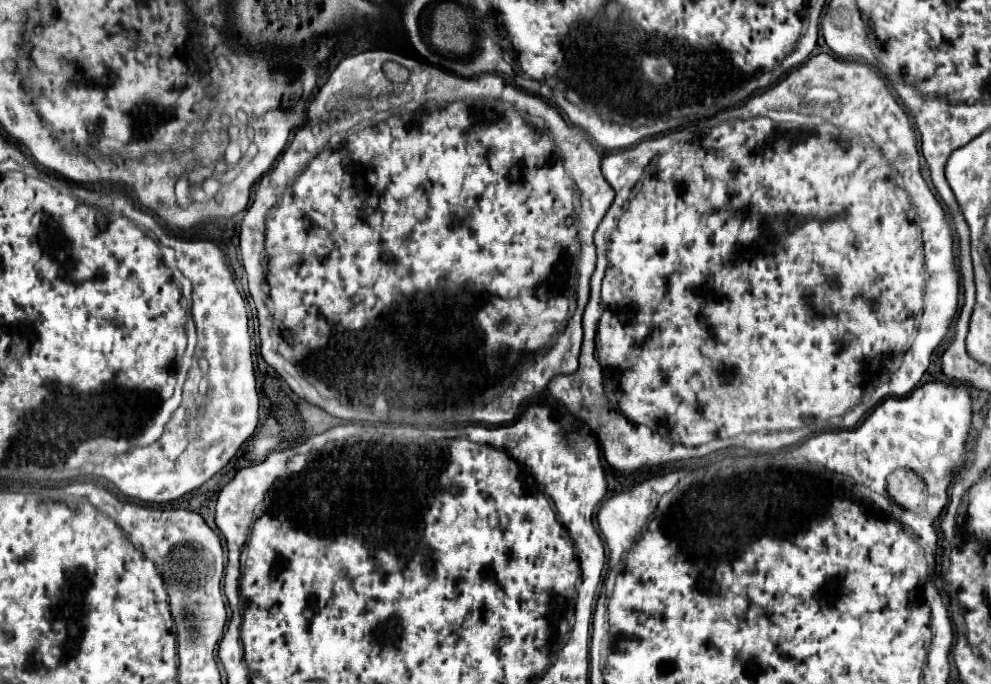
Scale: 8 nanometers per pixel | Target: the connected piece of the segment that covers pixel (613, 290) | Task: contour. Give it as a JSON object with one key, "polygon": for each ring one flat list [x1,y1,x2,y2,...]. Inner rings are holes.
{"polygon":[[822,53,822,54,818,54,818,55,816,55,816,56,819,56,819,58,821,58,821,66,828,66,828,70,830,70,830,78,828,78,828,80,830,80,830,88,834,88,834,90,836,90,836,92,838,92,838,94,840,94,840,100,838,100,838,108,836,108,836,112,838,112,838,118,840,118,840,124,842,124,842,126,844,126,844,128,848,128,848,130,852,130,852,132,858,132,858,134,868,134,868,136,870,136,870,138,872,138,872,140,874,140,874,144,876,144,876,146,878,146,878,148,880,148,880,150,882,150,882,152,884,152,884,154,882,154,882,152,880,152,880,150,878,150,878,148,876,148,876,150,874,150,874,148,872,148,872,146,866,146,866,144,858,144,858,146,856,146,856,144,848,144,848,146,846,146,846,144,840,144,840,142,836,142,836,138,832,138,832,136,830,136,830,134,824,134,824,132,822,132,822,128,826,128,826,126,832,126,832,124,824,124,824,126,818,126,818,128,814,128,814,130,800,130,800,128,794,128,794,130,788,130,788,128,782,128,782,126,780,126,780,124,774,124,774,122,772,122,772,120,770,120,770,118,760,118,760,120,756,120,756,118,750,118,750,120,740,120,740,118,732,118,732,120,724,120,724,122,720,122,720,124,716,124,716,126,704,126,704,128,702,128,702,126,694,126,694,128,686,128,686,130,685,130,685,129,680,129,680,131,681,131,681,132,678,132,678,133,680,133,680,134,681,134,681,138,680,138,680,140,678,140,678,134,668,134,668,136,662,136,662,138,654,138,654,140,644,140,644,141,642,141,642,142,640,142,640,144,638,144,638,146,634,146,634,148,626,148,626,150,620,150,620,152,614,152,614,154,610,154,610,156,606,156,606,158,604,158,604,160,602,160,602,174,604,174,604,178,606,178,606,180,608,180,608,184,610,184,610,186,612,186,612,188,614,188,614,192,616,192,616,200,614,200,614,204,612,204,612,206,610,206,610,210,608,210,608,212,606,212,606,216,604,216,604,220,602,220,602,222,600,222,600,226,598,226,598,230,596,230,596,234,594,234,594,242,596,242,596,252,598,252,598,262,596,262,596,270,594,270,594,276,592,276,592,282,590,282,590,286,592,286,592,292,590,292,590,302,588,302,588,306,586,306,586,312,584,312,584,318,582,318,582,328,584,328,584,342,582,342,582,354,580,354,580,368,578,368,578,370,576,370,576,372,574,372,574,374,570,374,570,376,556,376,556,378,552,378,552,382,550,382,550,384,548,384,548,392,550,392,550,396,552,396,552,398,554,398,554,400,555,400,555,401,556,401,556,402,557,402,557,404,558,404,558,405,559,405,559,406,560,406,560,407,562,407,562,408,563,408,563,409,566,409,566,411,568,411,568,414,569,414,569,415,570,415,570,416,572,416,572,419,569,419,569,420,573,420,573,421,575,421,575,422,576,422,576,423,580,423,580,424,583,424,583,425,584,425,584,426,588,426,588,428,590,428,590,430,592,430,592,434,594,434,594,436,596,436,596,438,598,438,598,442,600,442,600,446,602,446,602,452,604,452,604,458,606,458,606,462,608,462,608,464,610,464,610,466,612,466,612,468,616,468,616,470,618,470,618,472,624,472,624,474,632,474,632,472,636,472,636,470,640,470,640,468,648,468,648,466,660,466,660,464,666,464,666,462,674,462,674,460,682,460,682,458,698,458,698,456,706,456,706,454,708,454,708,452,712,452,712,450,716,450,716,448,718,448,718,446,716,446,716,444,718,444,718,442,710,442,710,444,706,444,706,446,700,446,700,448,688,448,688,446,682,446,682,444,672,444,672,442,668,442,668,440,664,440,664,438,662,438,662,436,660,436,660,434,654,434,654,432,650,432,650,428,652,428,652,430,656,430,656,428,658,428,658,420,660,420,660,418,664,418,664,410,666,410,666,406,667,406,667,407,668,407,668,408,667,408,667,412,666,412,666,418,667,418,667,420,672,420,672,413,676,413,676,416,677,416,677,407,676,407,676,409,675,409,675,411,673,411,673,412,672,412,672,405,670,405,670,407,669,407,669,406,668,406,668,402,670,402,670,396,688,396,688,392,694,392,694,396,696,396,696,404,698,404,698,406,700,406,700,410,702,410,702,414,704,414,704,416,706,416,706,418,708,418,708,420,712,420,712,422,714,422,714,424,716,424,716,428,718,428,718,436,720,436,720,434,722,434,722,432,726,432,726,438,728,438,728,436,730,436,730,434,732,434,732,436,736,436,736,434,742,434,742,432,756,432,756,430,770,430,770,432,784,432,784,430,798,430,798,428,804,428,804,426,812,426,812,424,816,424,816,422,828,422,828,426,832,426,832,428,850,428,850,420,861,420,861,418,863,418,863,417,864,417,864,416,865,416,865,415,866,415,866,414,868,414,868,413,869,413,869,412,868,412,868,411,871,411,871,410,873,410,873,409,874,409,874,407,875,407,875,406,876,406,876,405,878,405,878,404,879,404,879,403,880,403,880,402,881,402,881,396,869,396,869,393,868,393,868,389,862,389,862,386,865,386,865,385,864,385,864,383,863,383,863,382,864,382,864,376,862,376,862,366,864,366,864,362,870,362,870,360,872,360,872,358,876,358,876,356,884,356,884,354,892,354,892,352,894,352,894,350,896,350,896,348,898,348,898,350,902,350,902,348,906,348,906,342,908,342,908,324,910,324,910,320,912,320,912,318,914,318,914,312,920,312,920,308,924,308,924,310,922,310,922,316,920,316,920,322,918,322,918,334,916,334,916,340,914,340,914,344,912,344,912,348,910,348,910,350,908,350,908,352,906,352,906,354,904,354,904,360,902,360,902,366,900,366,900,368,898,368,898,372,894,372,894,376,892,376,892,382,890,382,890,384,888,384,888,396,908,396,908,394,910,394,910,392,912,392,912,390,914,390,914,388,916,388,916,384,918,384,918,382,920,382,920,378,922,378,922,376,924,376,924,372,926,372,926,370,928,370,928,366,930,366,930,356,932,356,932,352,934,352,934,350,936,350,936,346,938,346,938,344,940,344,940,342,942,342,942,338,944,338,944,336,946,336,946,332,948,332,948,326,950,326,950,322,952,322,952,318,954,318,954,314,956,314,956,310,958,310,958,272,956,272,956,264,954,264,954,250,952,250,952,232,950,232,950,226,948,226,948,222,946,222,946,216,944,216,944,210,942,210,942,206,940,206,940,202,938,202,938,200,936,200,936,196,934,196,934,194,932,194,932,192,930,192,930,188,928,188,928,184,926,184,926,182,924,182,924,178,922,178,922,174,920,174,920,158,918,158,918,148,917,148,917,140,916,140,916,139,917,139,917,135,916,135,916,134,914,134,914,130,912,130,912,126,910,126,910,120,908,120,908,116,906,116,906,112,904,112,904,110,902,110,902,106,900,106,900,104,898,104,898,102,896,102,896,98,894,98,894,96,892,96,892,94,890,94,890,90,888,90,888,86,886,86,886,82,884,82,884,80,882,80,882,78,880,78,880,76,878,76,878,74,876,74,876,72,874,72,874,70,872,70,872,68,870,68,870,66,866,66,866,64,862,64,862,62,844,62,844,60,836,60,836,57,833,57,833,56,830,56,830,55,829,55,829,54,826,54,826,53],[884,156,886,156,886,158,888,158,888,160,890,160,890,162,894,162,894,166,896,166,896,170,898,170,898,172,900,172,900,174,902,174,902,178,904,178,904,190,905,190,905,191,904,191,904,192,908,192,908,196,910,196,910,198,912,198,912,204,914,204,914,208,916,208,916,212,918,212,918,216,920,216,920,220,922,220,922,221,920,221,920,222,917,222,917,223,915,223,915,224,916,224,916,225,915,225,915,226,914,226,914,222,910,222,910,220,908,220,908,214,906,214,906,212,904,212,904,210,900,210,900,204,890,204,890,202,892,202,892,200,890,200,890,198,888,198,888,196,890,196,890,194,884,194,884,192,878,192,878,184,880,184,880,182,876,182,876,174,878,174,878,170,880,170,880,172,886,172,886,170,890,170,890,164,888,164,888,162,886,162,886,158,884,158],[646,166,648,166,648,170,646,170,646,174,644,174,644,182,642,182,642,188,640,188,640,192,638,192,638,194,636,194,636,198,634,198,634,200,630,200,630,204,628,204,628,208,626,208,626,212,624,212,624,206,626,206,626,202,628,202,628,196,630,196,630,190,632,190,632,188,634,188,634,186,636,186,636,182,638,182,638,178,640,178,640,176,642,176,642,172,644,172,644,168,646,168],[846,178,852,178,852,180,854,180,854,184,852,184,852,186,848,186,848,182,846,182],[872,194,876,194,876,196,874,196,874,200,876,200,876,204,880,204,880,206,876,206,876,208,868,208,868,204,872,204,872,202,868,202,868,200,870,200,870,198,872,198],[752,198,764,198,764,212,756,212,756,216,752,216,752,212,744,212,744,208,748,208,748,204,752,204],[616,224,618,224,618,230,617,230,617,232,616,232,616,234,612,234,612,230,614,230,614,228,616,228],[922,236,924,236,924,252,926,252,926,266,924,266,924,264,922,264,922,260,924,260,924,252,922,252,922,250,920,250,920,246,918,246,918,240,922,240],[826,268,832,268,832,278,834,278,834,276,836,276,836,278,838,278,838,280,836,280,836,284,840,284,840,292,836,292,836,288,828,288,828,286,830,286,830,280,832,280,832,278,830,278,830,276,828,276,828,270,826,270],[924,282,925,282,925,285,924,285,924,286,923,286,923,287,922,287,922,288,923,288,923,291,925,291,925,292,924,292,924,298,922,298,922,296,916,296,916,290,914,290,914,296,910,296,910,294,912,294,912,292,906,292,906,286,922,286,922,284,924,284],[636,364,642,364,642,370,646,370,646,372,636,372],[602,372,604,372,604,388,606,388,606,390,608,390,608,392,612,392,612,394,614,394,614,398,616,398,616,402,618,402,618,410,620,410,620,412,622,412,622,414,624,414,624,416,626,416,626,418,628,418,628,420,630,420,630,422,632,422,632,424,628,424,628,422,626,422,626,418,624,418,624,416,622,416,622,414,618,414,618,412,614,412,614,410,610,410,610,408,608,408,608,398,606,398,606,394,604,394,604,388,602,388]]}

